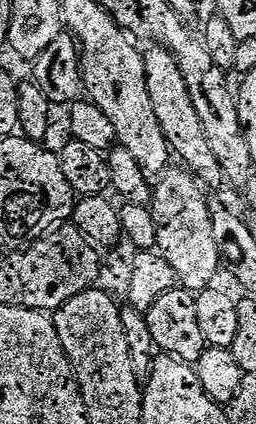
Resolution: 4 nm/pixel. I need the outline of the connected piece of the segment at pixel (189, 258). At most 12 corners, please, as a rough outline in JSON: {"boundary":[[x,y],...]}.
{"boundary":[[180,168],[156,182],[157,249],[186,290],[223,269],[210,202]]}

